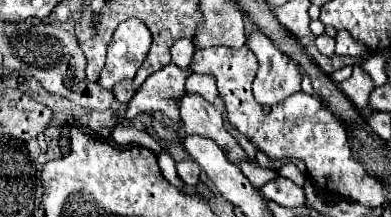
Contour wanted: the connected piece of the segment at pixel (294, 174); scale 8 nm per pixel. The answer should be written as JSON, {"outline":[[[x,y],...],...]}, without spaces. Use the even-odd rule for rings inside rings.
{"outline":[[[287,163],[287,165],[279,167],[279,169],[277,169],[277,173],[279,173],[281,177],[287,177],[287,179],[291,179],[295,185],[303,185],[303,181],[305,181],[303,173],[301,173],[301,171],[297,169],[297,165],[293,165],[293,163]]]}

